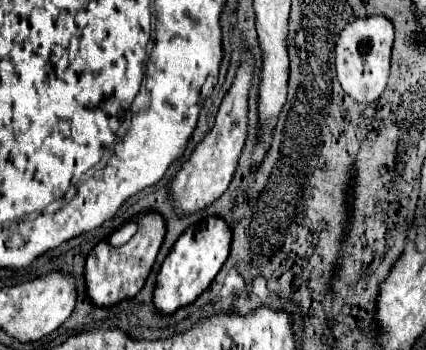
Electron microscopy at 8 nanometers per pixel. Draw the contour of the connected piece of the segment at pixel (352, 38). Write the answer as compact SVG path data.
M383 16L355 20L345 28L335 46L337 80L341 88L359 104L373 104L383 94L389 80L389 60L393 46L393 24Z

